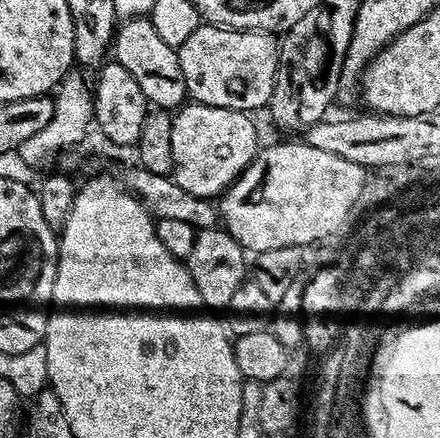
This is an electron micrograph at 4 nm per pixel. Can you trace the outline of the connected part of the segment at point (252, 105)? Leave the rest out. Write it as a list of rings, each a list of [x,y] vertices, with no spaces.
[[[204,22],[201,23],[198,30],[194,30],[194,34],[190,34],[190,38],[186,38],[186,42],[182,42],[182,46],[176,49],[176,53],[178,54],[178,62],[182,62],[182,78],[186,78],[188,95],[195,103],[205,104],[206,106],[218,106],[219,108],[229,108],[230,110],[252,114],[255,113],[255,108],[260,108],[263,104],[265,107],[272,99],[276,71],[278,70],[278,58],[280,57],[280,40],[271,32],[245,32],[239,28],[221,28],[219,24]]]

